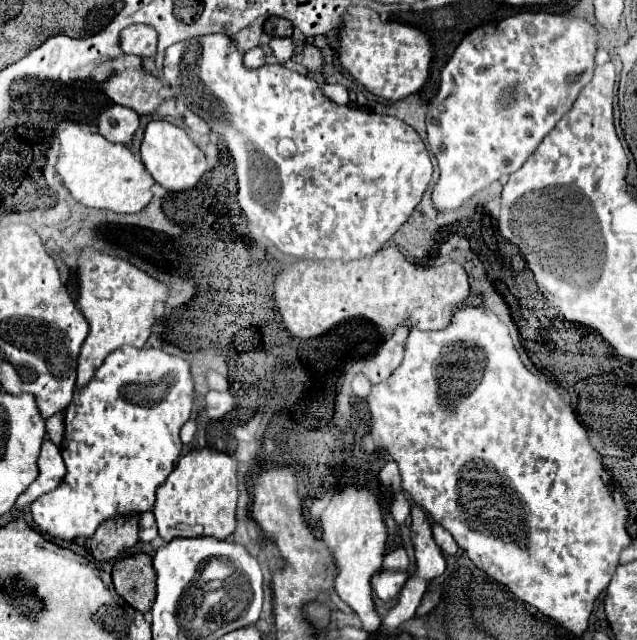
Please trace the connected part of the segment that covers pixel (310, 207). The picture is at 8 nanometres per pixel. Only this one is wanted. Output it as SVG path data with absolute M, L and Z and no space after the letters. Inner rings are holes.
M222 33L204 35L204 37L180 41L172 47L168 47L162 73L164 73L164 81L172 89L174 97L186 109L200 115L228 147L234 161L238 182L238 195L236 197L238 205L242 207L242 214L248 221L250 235L260 237L260 232L266 233L266 239L270 239L270 245L286 255L300 257L300 259L330 259L330 261L354 261L354 259L374 255L398 231L398 227L412 215L414 207L420 203L420 199L422 199L422 195L432 179L432 161L430 161L430 155L426 151L426 145L410 125L406 125L398 117L364 113L364 111L348 107L348 105L332 103L322 93L322 89L318 87L318 83L312 77L300 75L284 65L264 65L260 69L246 69L242 63L242 53L236 49L234 41L228 35L222 35Z

